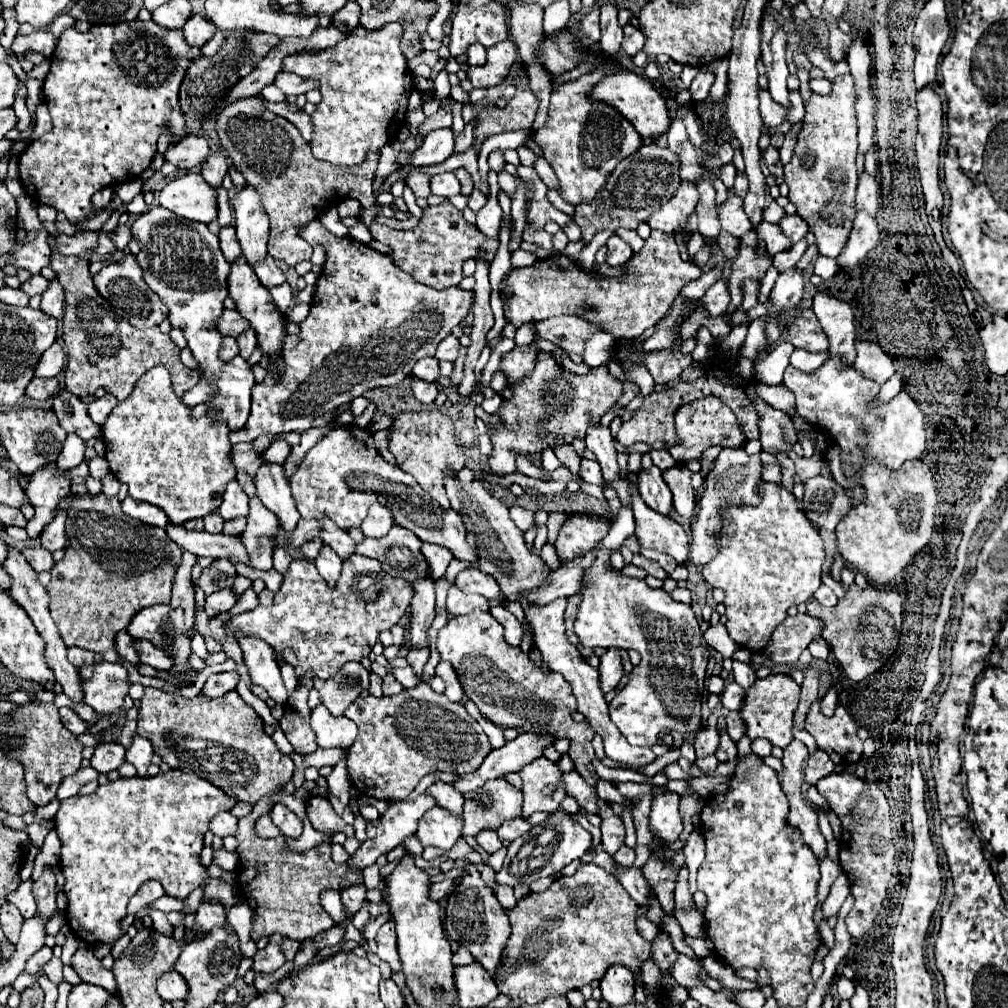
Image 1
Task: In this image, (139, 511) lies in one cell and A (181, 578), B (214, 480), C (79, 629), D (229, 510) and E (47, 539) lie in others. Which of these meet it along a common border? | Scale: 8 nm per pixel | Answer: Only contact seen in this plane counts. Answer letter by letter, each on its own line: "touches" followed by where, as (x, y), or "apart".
A: apart
B: touches (153, 506)
C: touches (139, 519)
D: apart
E: apart

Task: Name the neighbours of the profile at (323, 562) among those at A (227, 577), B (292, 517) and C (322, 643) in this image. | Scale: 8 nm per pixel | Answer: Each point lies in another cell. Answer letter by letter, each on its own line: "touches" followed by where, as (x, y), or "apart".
A: apart
B: apart
C: touches (324, 578)

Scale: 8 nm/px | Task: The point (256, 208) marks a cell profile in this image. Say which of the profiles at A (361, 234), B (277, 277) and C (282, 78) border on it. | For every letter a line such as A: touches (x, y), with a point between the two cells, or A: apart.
A: apart
B: touches (260, 260)
C: apart

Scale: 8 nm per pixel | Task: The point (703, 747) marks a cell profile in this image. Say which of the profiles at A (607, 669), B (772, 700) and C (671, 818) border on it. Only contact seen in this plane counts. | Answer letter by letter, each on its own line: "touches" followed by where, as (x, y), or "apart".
A: apart
B: apart
C: apart

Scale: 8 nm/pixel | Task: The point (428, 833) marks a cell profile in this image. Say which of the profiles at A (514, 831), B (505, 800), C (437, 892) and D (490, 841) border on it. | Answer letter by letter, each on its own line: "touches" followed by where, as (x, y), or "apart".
A: apart
B: touches (463, 825)
C: apart
D: apart

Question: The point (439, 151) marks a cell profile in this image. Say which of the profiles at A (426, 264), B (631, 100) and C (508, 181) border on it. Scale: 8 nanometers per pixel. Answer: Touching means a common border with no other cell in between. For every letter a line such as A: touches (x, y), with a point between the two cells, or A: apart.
A: apart
B: apart
C: apart

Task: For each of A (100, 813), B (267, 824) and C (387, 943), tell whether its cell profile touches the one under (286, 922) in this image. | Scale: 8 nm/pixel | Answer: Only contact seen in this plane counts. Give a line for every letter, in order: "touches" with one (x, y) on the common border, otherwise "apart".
A: touches (237, 892)
B: touches (259, 835)
C: apart

